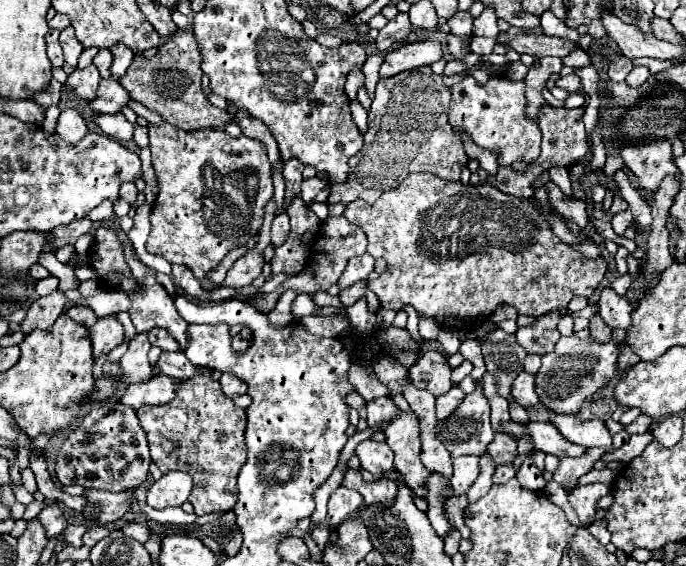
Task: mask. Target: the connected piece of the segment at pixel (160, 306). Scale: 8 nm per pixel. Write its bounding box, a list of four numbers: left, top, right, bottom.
[129,276,189,350]

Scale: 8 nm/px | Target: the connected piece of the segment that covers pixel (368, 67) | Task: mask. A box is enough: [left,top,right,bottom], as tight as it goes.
[363,54,383,96]

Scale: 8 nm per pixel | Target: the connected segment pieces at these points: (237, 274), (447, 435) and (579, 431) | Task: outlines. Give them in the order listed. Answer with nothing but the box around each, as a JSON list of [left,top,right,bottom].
[[223,200,275,288],[437,380,493,458],[549,416,615,452]]

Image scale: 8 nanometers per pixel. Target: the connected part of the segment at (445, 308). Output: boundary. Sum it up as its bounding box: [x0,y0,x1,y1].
[343,174,607,332]

